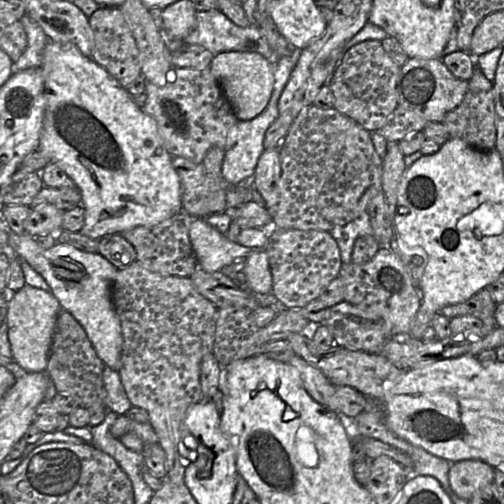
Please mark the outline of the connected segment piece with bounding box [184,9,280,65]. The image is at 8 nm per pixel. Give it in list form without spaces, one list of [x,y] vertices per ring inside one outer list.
[[[220,9],[197,11],[196,25],[184,43],[203,46],[214,55],[228,51],[257,52],[273,65],[280,59],[256,27],[240,27]]]

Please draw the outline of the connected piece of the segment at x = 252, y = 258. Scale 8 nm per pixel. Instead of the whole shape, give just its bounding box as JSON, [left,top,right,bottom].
[245,249,273,294]

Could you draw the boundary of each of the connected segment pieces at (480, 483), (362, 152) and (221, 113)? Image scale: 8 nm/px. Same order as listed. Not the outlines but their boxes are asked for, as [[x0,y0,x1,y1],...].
[[448,460,495,501],[270,105,383,231],[143,67,238,164]]

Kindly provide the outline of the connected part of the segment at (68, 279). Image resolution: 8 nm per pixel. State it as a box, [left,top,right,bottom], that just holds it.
[8,231,123,372]

